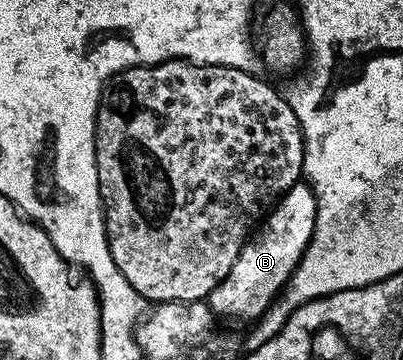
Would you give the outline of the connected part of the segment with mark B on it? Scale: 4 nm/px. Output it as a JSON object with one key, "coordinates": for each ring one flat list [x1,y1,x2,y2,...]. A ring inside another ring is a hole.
{"coordinates":[[298,181,255,227,238,260,234,260,234,268,230,268,225,278,208,294,206,301,213,313,217,317,228,316,248,323,263,318,276,295,288,283,288,277,296,271,296,265,302,260,312,239,315,223,314,192,307,181]]}

